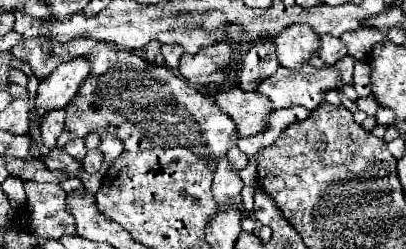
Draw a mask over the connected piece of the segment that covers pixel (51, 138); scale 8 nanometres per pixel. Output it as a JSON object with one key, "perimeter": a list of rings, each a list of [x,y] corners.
{"perimeter":[[[58,110],[58,112],[48,112],[46,118],[42,118],[40,130],[42,130],[42,142],[50,148],[56,146],[56,138],[60,136],[62,128],[64,128],[64,118],[66,118],[66,110]]]}

